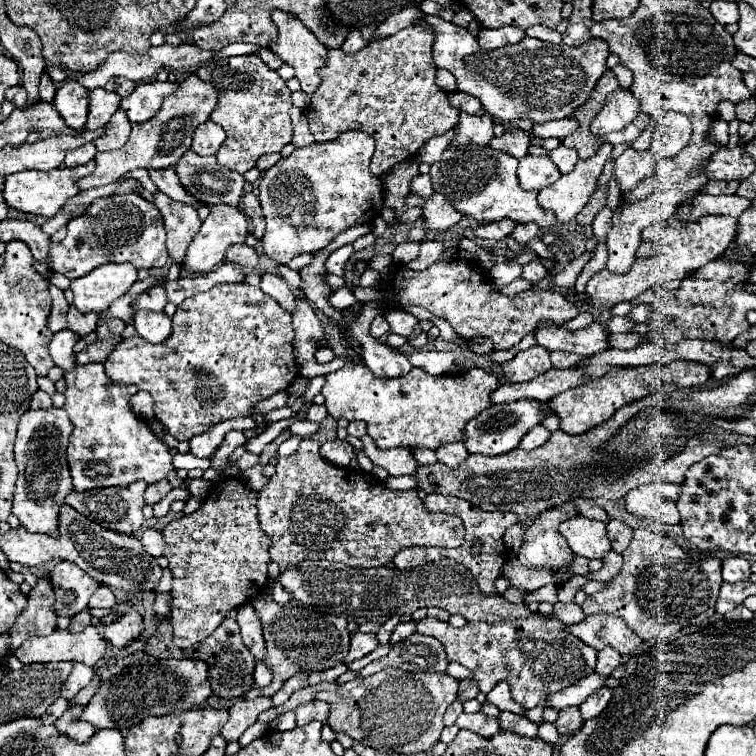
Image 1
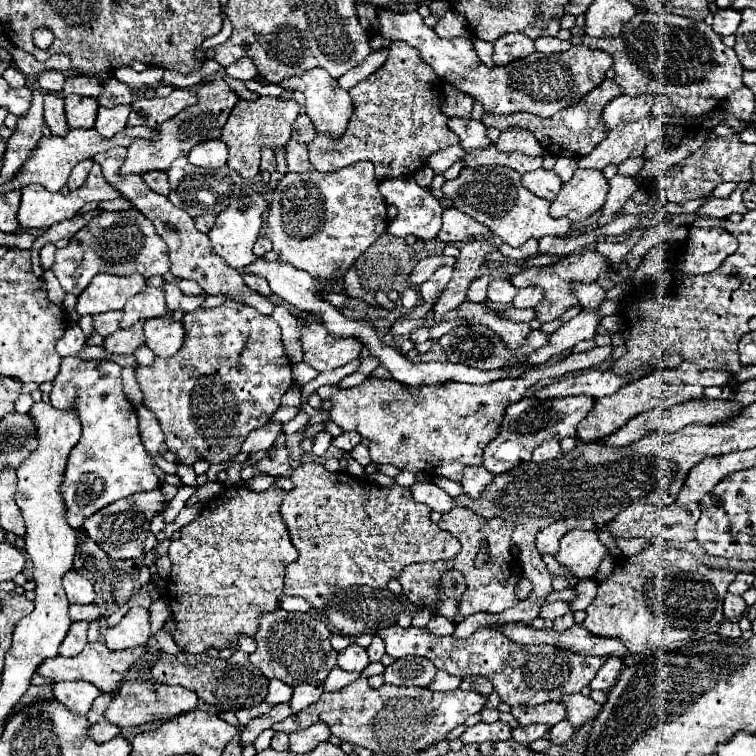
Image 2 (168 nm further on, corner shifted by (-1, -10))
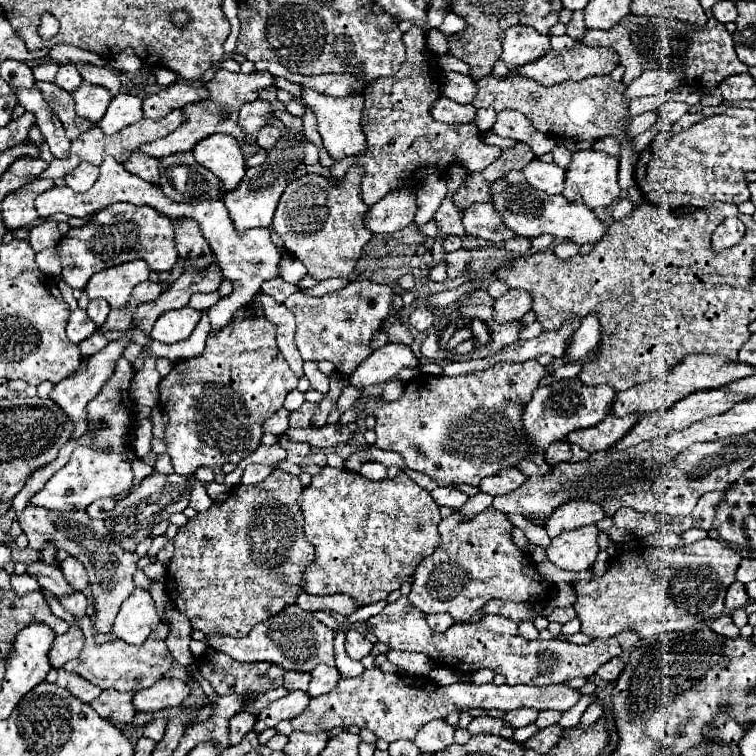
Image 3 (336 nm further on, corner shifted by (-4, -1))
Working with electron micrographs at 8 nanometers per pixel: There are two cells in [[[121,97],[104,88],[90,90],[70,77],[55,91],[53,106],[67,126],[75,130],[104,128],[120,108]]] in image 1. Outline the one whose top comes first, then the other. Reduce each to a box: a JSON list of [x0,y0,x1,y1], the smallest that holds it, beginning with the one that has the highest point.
[[53,77,89,130],[84,88,121,130]]

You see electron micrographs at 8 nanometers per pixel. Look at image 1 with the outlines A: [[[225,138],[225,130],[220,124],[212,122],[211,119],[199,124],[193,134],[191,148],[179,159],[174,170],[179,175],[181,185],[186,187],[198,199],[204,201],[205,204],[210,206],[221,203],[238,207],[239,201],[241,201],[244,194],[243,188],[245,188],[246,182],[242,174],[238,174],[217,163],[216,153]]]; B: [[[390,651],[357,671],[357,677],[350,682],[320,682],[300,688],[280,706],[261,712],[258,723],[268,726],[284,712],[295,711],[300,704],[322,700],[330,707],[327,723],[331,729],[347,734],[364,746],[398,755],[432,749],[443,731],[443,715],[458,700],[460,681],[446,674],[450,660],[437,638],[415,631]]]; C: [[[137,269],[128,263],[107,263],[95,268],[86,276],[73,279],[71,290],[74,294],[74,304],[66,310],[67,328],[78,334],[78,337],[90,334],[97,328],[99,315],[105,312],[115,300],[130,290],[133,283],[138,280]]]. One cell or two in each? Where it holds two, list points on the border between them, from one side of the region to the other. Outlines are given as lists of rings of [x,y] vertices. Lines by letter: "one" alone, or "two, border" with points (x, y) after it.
A: two, border (189, 149), (204, 156), (215, 155)
B: two, border (445, 672), (414, 672), (407, 671), (401, 667), (383, 667), (371, 675), (357, 677)
C: two, border (73, 305), (83, 313), (94, 312), (98, 316)

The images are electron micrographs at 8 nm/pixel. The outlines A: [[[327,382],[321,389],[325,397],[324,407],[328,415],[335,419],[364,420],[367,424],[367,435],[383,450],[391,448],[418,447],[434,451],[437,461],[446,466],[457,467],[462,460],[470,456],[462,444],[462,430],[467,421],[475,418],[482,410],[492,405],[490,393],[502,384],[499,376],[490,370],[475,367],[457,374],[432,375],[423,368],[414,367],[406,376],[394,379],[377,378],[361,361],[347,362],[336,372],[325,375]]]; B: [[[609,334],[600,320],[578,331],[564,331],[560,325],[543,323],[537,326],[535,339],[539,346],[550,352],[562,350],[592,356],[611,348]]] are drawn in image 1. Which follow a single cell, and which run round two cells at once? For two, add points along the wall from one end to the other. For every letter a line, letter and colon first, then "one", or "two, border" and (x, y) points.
A: two, border (461, 442), (446, 441), (433, 450)
B: one

